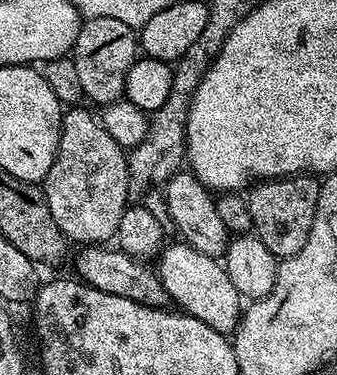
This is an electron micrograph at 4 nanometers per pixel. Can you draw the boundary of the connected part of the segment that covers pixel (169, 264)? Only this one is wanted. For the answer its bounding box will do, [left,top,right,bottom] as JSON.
[156,241,244,336]

